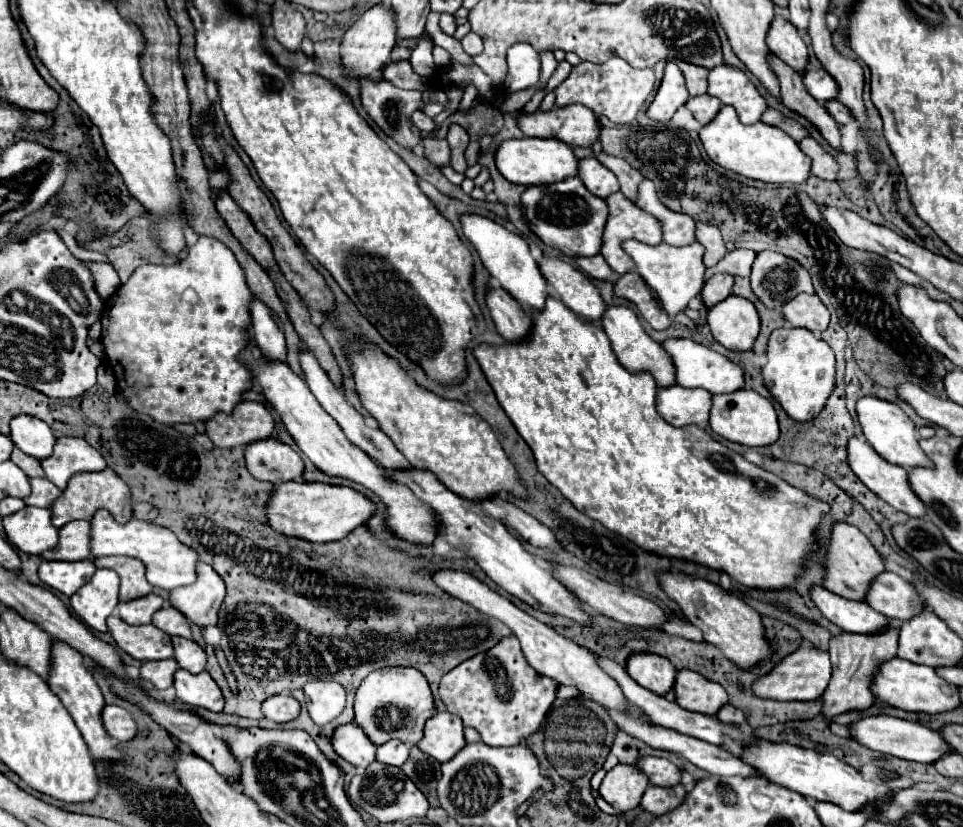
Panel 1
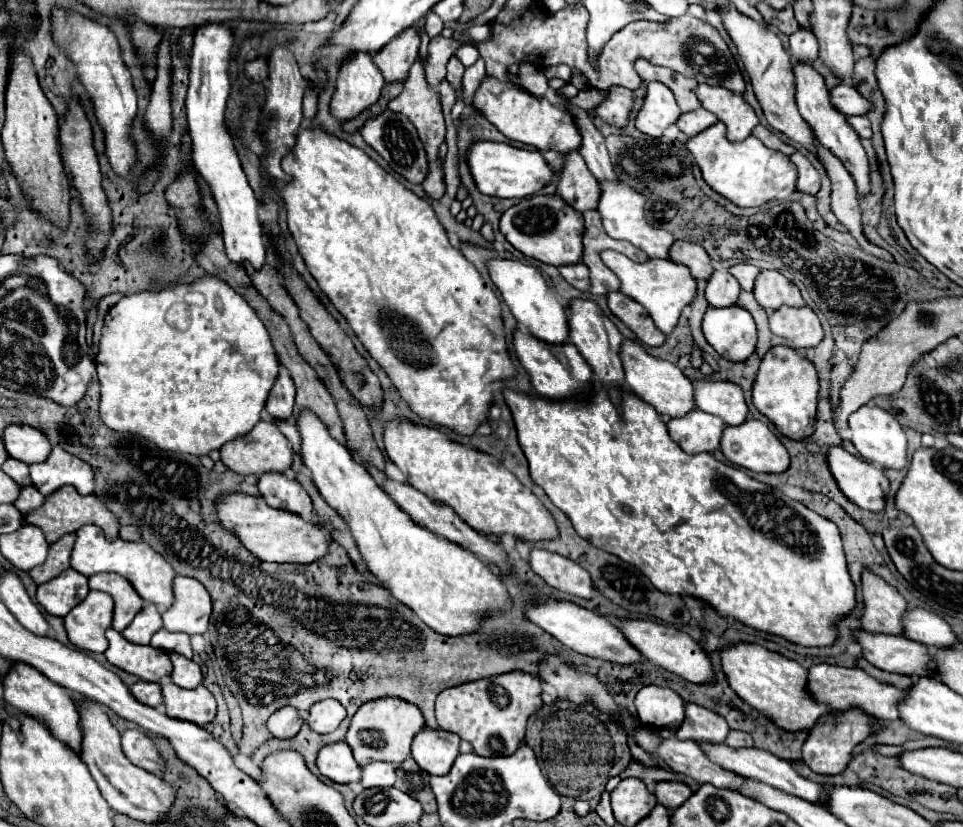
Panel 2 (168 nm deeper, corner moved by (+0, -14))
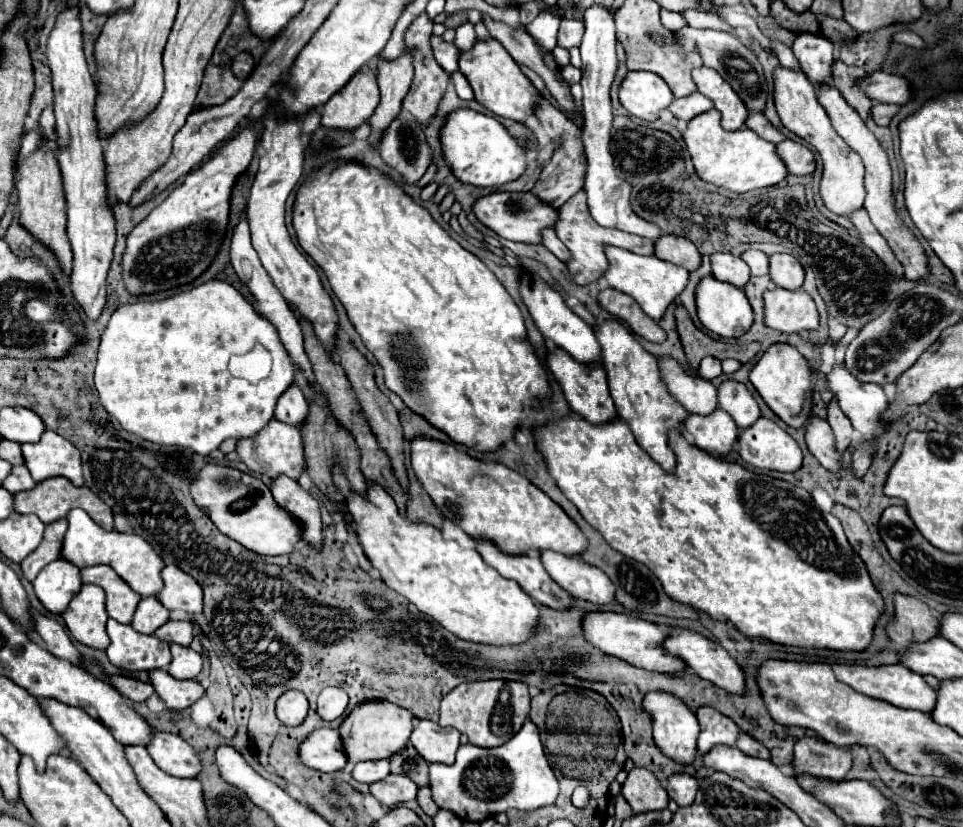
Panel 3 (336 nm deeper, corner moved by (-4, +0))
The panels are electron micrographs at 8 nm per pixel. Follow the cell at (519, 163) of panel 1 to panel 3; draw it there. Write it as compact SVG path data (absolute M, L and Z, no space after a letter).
M455 110L441 130L443 154L453 170L453 174L473 186L503 186L517 180L527 170L525 148L507 132L507 128L491 116L473 110Z

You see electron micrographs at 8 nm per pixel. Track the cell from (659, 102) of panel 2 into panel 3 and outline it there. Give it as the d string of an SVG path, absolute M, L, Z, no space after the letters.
M629 72L619 88L621 104L637 118L653 122L673 100L673 92L653 72Z

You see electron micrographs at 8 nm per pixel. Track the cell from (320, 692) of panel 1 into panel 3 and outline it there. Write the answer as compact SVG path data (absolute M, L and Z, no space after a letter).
M325 688L317 700L317 714L323 720L335 720L347 708L347 692L343 688Z

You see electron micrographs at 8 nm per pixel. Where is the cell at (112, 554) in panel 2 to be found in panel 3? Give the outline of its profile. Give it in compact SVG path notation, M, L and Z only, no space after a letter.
M81 508L71 510L71 514L67 514L67 522L69 522L69 528L63 540L61 558L67 558L79 568L95 566L95 564L109 564L141 596L153 596L153 594L159 594L159 590L163 590L161 570L165 562L145 538L141 538L139 534L101 530L101 526L97 526L93 518Z

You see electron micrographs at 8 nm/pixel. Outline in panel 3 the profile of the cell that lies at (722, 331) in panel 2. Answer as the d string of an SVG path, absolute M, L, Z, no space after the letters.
M707 276L701 280L695 292L695 300L697 300L697 316L701 324L713 334L719 334L723 338L739 338L753 324L753 310L745 292L737 286L727 286L725 282L715 280L713 276Z

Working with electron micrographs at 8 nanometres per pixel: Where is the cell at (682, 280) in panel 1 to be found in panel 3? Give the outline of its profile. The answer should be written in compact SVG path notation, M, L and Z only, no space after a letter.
M609 244L605 246L605 254L609 260L609 268L605 272L609 286L633 296L639 302L639 306L643 308L643 312L647 316L651 316L655 322L659 322L663 318L667 306L685 290L685 286L689 282L687 268L677 266L677 264L667 262L667 260L661 260L655 254L639 256L631 250L625 250L619 246L609 246Z

